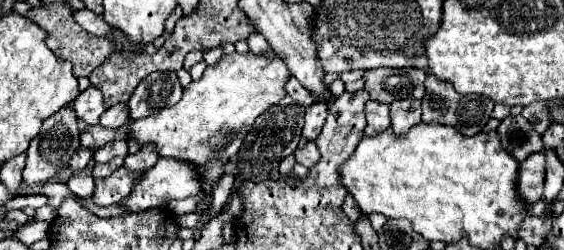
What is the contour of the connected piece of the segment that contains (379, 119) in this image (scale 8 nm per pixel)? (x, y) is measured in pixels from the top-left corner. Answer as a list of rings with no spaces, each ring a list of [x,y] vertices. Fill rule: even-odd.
[[[369,100],[369,104],[365,106],[365,114],[367,114],[365,136],[377,136],[389,128],[389,106],[387,104]]]

